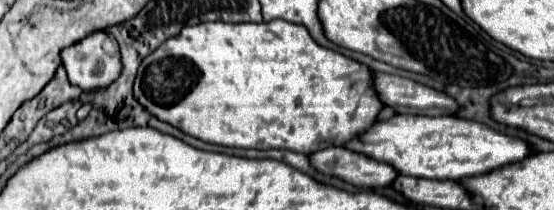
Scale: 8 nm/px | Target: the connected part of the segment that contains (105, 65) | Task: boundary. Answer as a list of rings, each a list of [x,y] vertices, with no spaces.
[[[97,31],[61,51],[69,81],[83,91],[107,87],[121,73],[119,45],[107,31]]]

